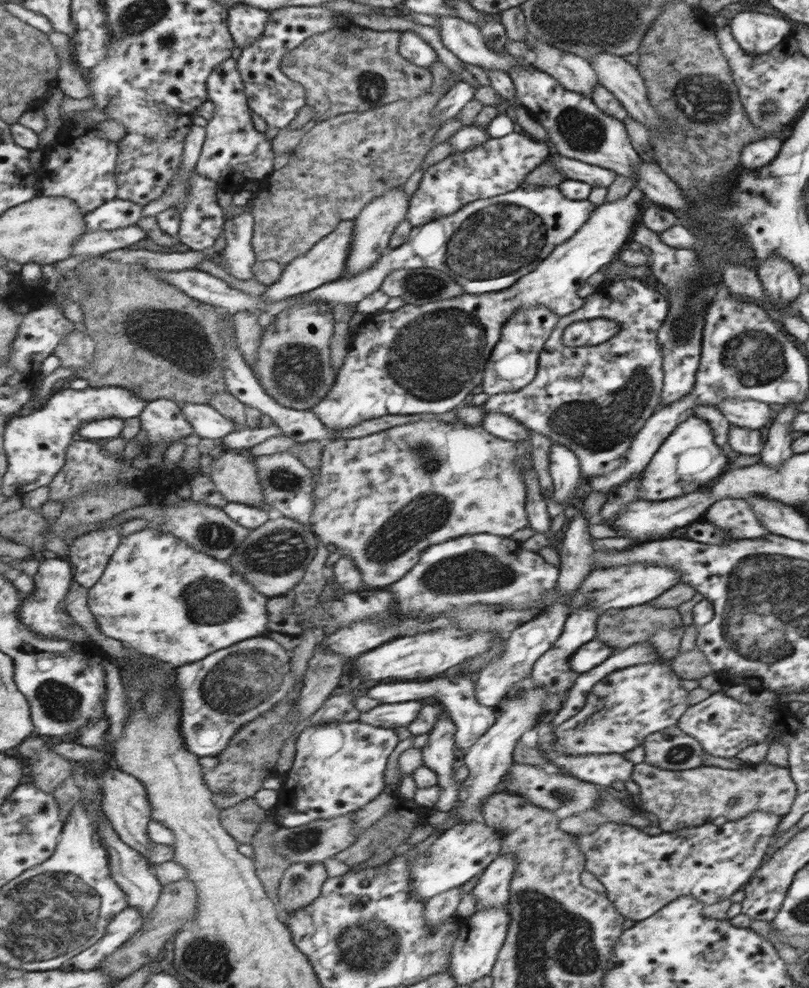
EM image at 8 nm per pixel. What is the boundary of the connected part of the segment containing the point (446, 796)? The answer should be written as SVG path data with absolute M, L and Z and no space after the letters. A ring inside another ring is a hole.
M444 710L440 714L434 728L430 730L429 738L424 747L421 748L423 762L438 774L437 785L442 790L440 792L436 810L448 812L457 804L458 782L452 778L454 770L454 746L456 746L457 725L454 724L449 713Z

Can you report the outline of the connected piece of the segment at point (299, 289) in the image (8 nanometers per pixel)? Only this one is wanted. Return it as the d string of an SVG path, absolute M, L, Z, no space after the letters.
M345 220L340 223L333 234L318 242L309 254L300 256L294 263L286 265L284 276L276 284L270 285L262 297L266 301L286 300L342 279L344 272L348 270L348 262L352 256L354 232L356 232L355 220Z

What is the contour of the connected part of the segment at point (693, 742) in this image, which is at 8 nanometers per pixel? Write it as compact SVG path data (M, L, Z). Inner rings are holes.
M678 726L648 735L641 746L646 749L644 763L662 769L690 770L704 764L702 743Z

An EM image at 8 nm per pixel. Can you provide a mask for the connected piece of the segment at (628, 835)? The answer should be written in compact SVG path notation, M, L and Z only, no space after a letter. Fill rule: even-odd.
M756 811L752 812L750 815L742 817L742 819L735 821L727 820L721 826L717 826L714 822L710 822L704 823L703 825L697 827L681 828L671 833L662 832L658 835L646 834L642 832L641 829L628 824L623 825L622 823L608 822L608 824L602 824L602 826L600 826L596 832L592 832L592 834L576 835L576 843L578 843L580 851L584 851L584 855L586 855L586 871L594 874L594 876L604 885L607 896L612 903L614 903L618 913L626 919L629 918L630 920L635 920L638 922L648 919L649 916L656 914L656 912L660 911L662 907L674 902L674 900L680 898L681 896L692 895L692 897L696 897L696 899L707 905L716 904L722 899L728 899L731 897L732 894L734 894L734 892L742 886L742 884L746 884L746 882L750 880L750 876L752 876L752 874L756 874L756 872L760 870L758 866L762 864L762 856L766 854L766 850L768 850L768 846L770 846L772 838L774 838L774 834L776 834L776 830L778 830L778 824L781 824L781 817L782 816L778 815L778 813Z

